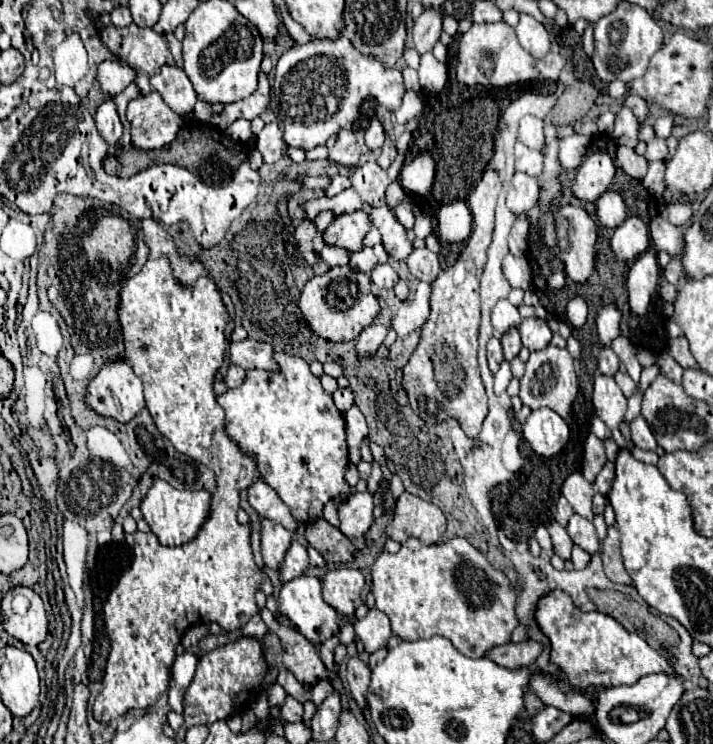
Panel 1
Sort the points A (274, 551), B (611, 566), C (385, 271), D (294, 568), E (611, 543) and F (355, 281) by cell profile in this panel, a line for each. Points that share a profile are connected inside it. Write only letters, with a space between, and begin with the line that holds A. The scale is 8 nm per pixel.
A
B E
C
D
F

